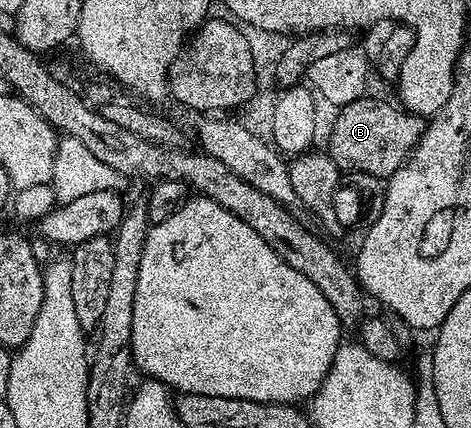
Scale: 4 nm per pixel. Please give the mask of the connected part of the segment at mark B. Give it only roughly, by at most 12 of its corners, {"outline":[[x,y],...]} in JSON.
{"outline":[[365,96],[335,111],[326,152],[384,180],[410,157],[421,115]]}

